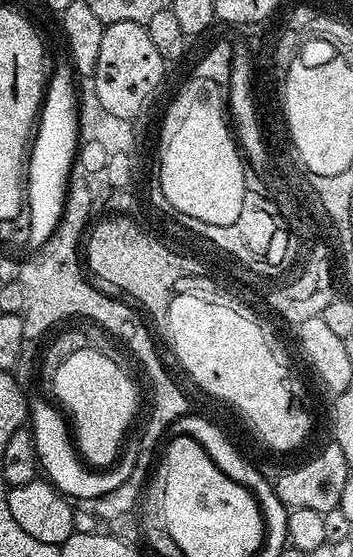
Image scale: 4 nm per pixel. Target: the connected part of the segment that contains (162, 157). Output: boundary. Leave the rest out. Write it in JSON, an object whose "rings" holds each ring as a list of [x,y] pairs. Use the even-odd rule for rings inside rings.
{"rings":[[[183,84],[179,92],[163,118],[163,134],[167,139],[163,142],[157,165],[161,189],[169,203],[189,217],[213,225],[233,224],[237,216],[241,215],[249,179],[243,175],[245,162],[229,125],[228,107],[218,102],[215,92],[199,84],[191,87]]]}

